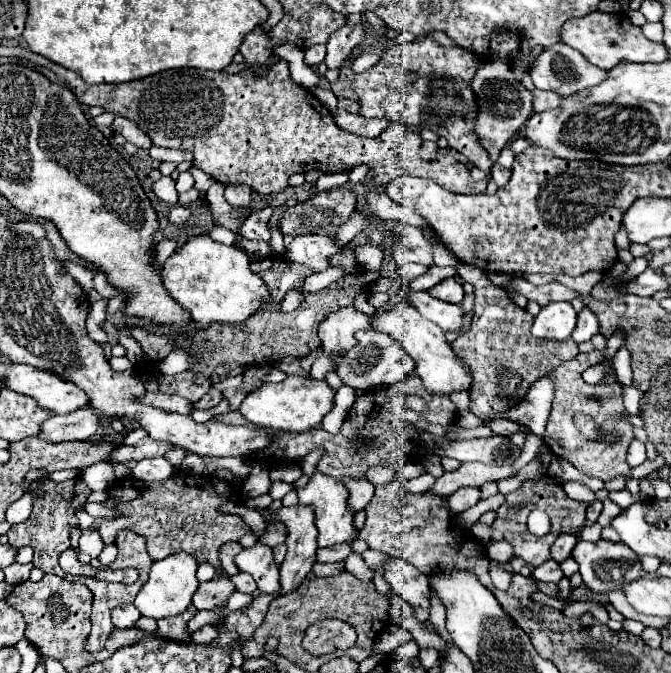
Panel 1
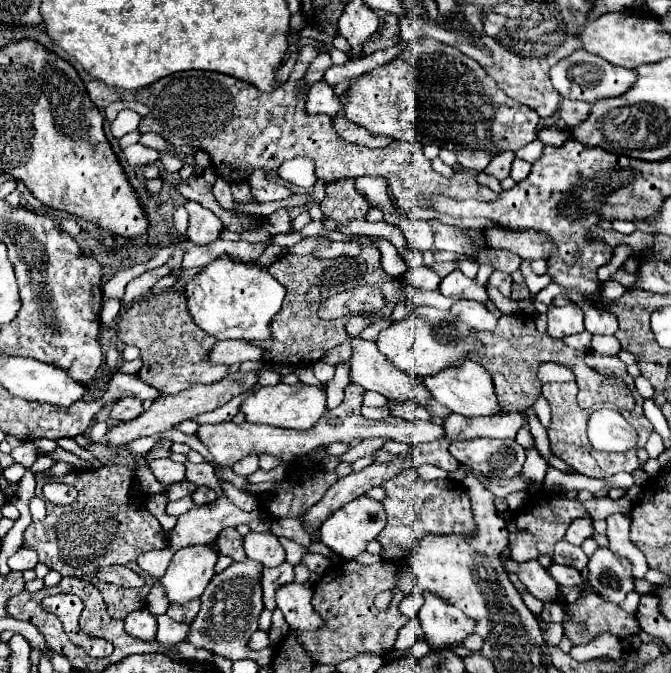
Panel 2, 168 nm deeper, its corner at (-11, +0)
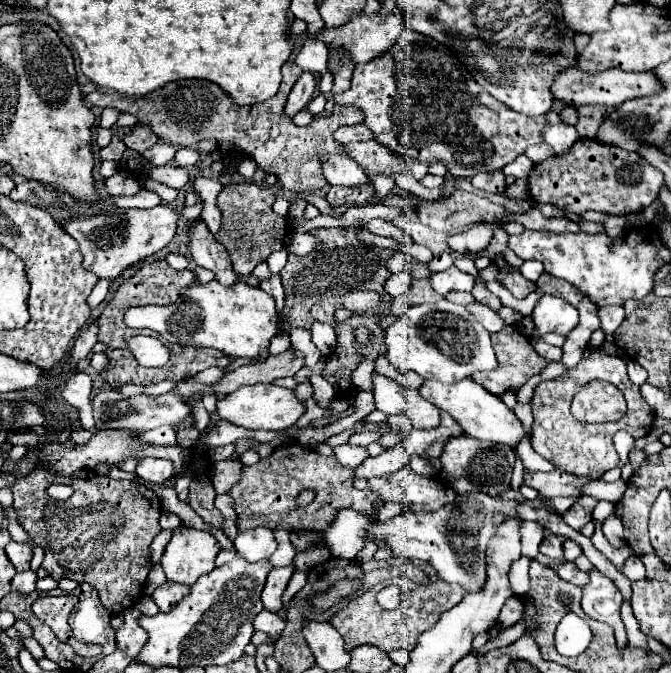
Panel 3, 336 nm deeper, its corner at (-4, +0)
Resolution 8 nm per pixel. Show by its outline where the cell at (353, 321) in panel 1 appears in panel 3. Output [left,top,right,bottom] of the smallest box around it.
[373,373,439,427]

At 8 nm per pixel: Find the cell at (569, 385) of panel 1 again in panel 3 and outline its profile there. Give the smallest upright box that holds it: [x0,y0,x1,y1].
[531,347,655,479]

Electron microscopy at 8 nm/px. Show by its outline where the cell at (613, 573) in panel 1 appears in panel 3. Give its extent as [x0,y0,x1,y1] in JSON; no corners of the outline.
[583,569,627,647]

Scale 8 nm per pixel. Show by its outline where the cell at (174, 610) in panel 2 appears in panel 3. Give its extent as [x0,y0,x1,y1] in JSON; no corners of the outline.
[151,583,189,611]

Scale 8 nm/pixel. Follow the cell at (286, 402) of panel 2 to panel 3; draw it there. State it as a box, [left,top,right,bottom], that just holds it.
[217,385,307,431]

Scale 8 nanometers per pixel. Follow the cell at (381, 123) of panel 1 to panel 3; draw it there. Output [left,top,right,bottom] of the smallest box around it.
[333,123,373,143]

